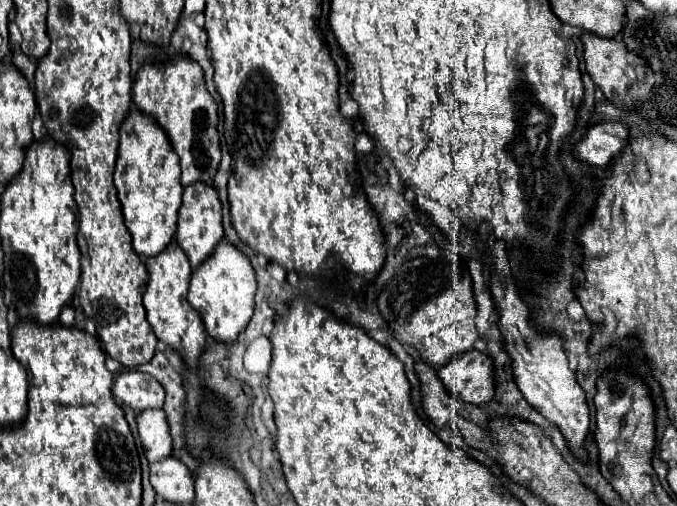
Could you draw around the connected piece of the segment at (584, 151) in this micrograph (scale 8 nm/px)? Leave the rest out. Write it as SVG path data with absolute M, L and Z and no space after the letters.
M622 123L594 125L578 143L576 155L590 165L606 167L628 145L628 139L630 129L626 129Z

